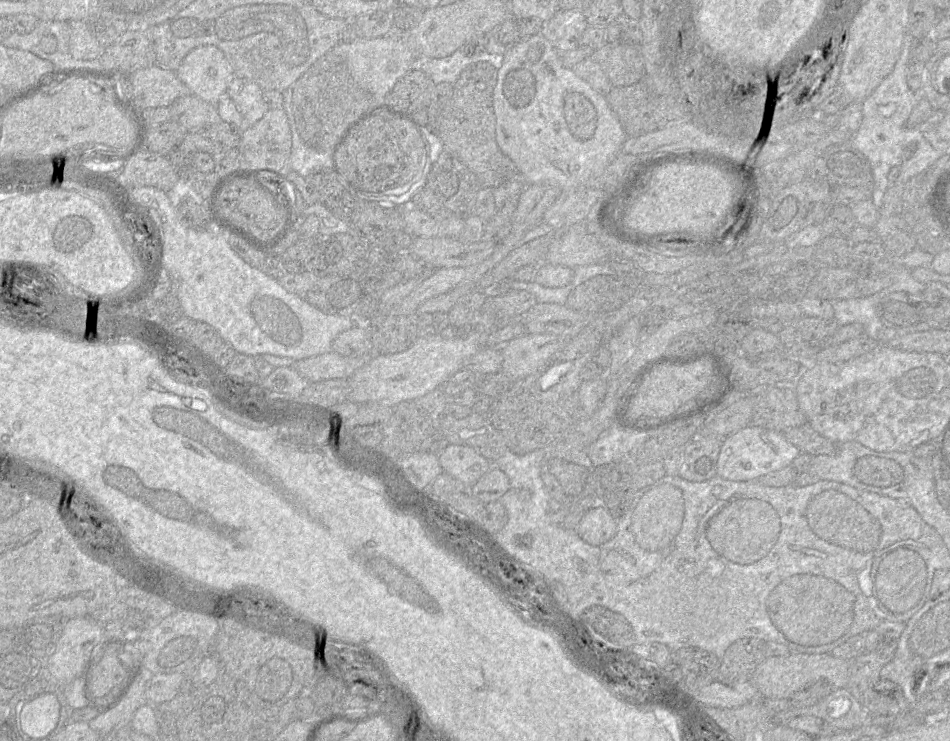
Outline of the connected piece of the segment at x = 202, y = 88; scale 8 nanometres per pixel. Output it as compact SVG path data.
M214 45L191 50L175 73L191 94L210 103L217 103L234 75L224 53Z

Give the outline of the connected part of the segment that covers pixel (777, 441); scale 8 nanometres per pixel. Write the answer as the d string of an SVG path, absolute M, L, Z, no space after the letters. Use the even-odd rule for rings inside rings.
M749 424L722 439L717 475L731 481L757 481L767 474L792 465L801 451L787 440L784 432Z

